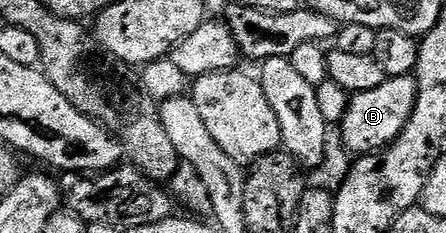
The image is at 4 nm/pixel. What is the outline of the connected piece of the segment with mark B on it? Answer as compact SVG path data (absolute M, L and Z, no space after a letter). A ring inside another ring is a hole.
M389 76L375 90L357 92L349 99L348 109L338 123L340 136L352 154L367 154L392 144L398 134L410 122L410 114L416 105L416 78L410 76Z

